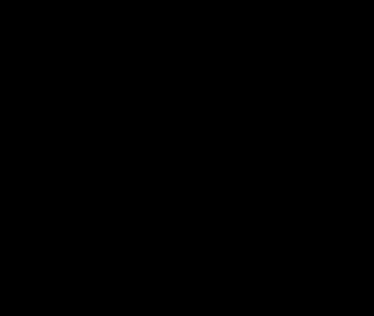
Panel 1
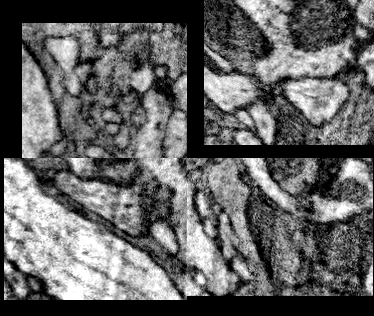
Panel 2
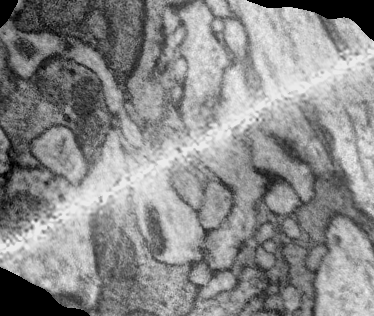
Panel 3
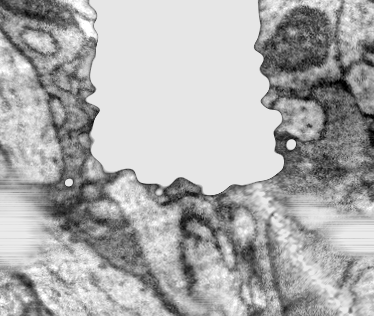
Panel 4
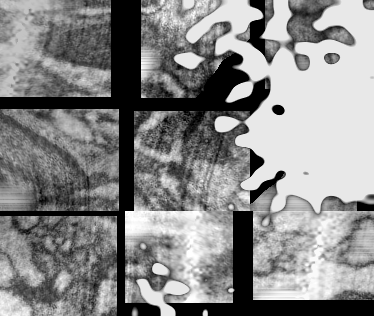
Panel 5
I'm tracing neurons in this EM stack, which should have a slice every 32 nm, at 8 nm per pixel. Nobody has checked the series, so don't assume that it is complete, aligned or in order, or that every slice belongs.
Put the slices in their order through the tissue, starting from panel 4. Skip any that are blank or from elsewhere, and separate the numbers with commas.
4, 3, 2, 5

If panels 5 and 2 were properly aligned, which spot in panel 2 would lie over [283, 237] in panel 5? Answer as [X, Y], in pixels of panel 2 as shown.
[194, 174]

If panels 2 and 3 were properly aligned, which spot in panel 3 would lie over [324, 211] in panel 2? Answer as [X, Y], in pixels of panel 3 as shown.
[63, 45]

